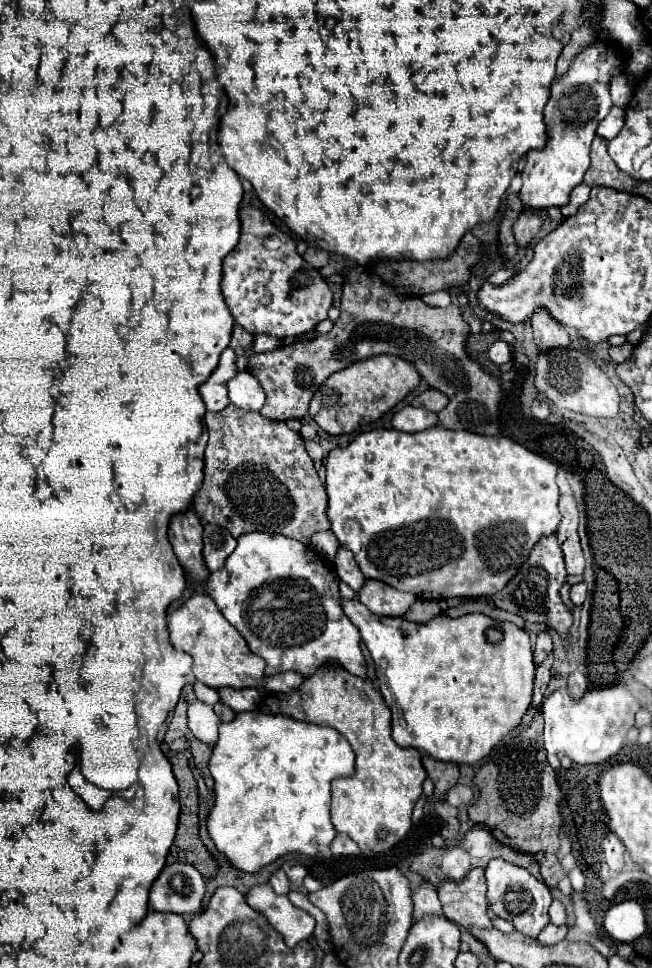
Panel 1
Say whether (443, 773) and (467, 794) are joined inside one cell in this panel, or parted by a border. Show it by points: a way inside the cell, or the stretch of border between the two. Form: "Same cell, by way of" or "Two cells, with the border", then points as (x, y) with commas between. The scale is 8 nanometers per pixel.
Two cells, with the border (443, 802), (443, 797), (445, 796), (445, 793), (447, 793), (447, 791), (449, 791), (451, 787), (454, 787), (456, 784), (458, 784)

